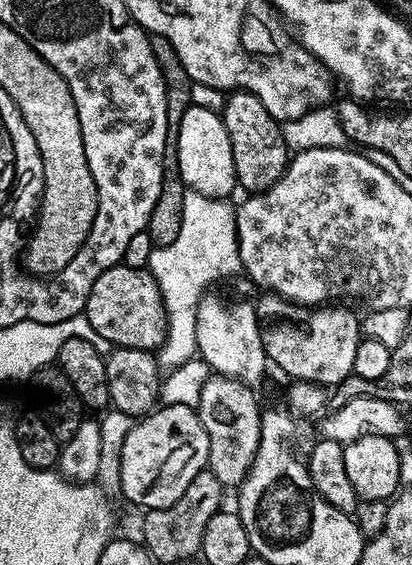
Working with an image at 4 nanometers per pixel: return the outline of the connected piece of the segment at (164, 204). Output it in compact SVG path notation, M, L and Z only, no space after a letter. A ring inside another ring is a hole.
M149 35L148 41L154 50L154 58L162 70L162 78L166 86L166 150L162 150L162 194L158 194L158 202L154 202L154 211L150 214L150 222L146 231L152 239L153 245L158 248L170 246L174 238L178 238L178 230L182 230L182 210L184 209L184 180L180 176L178 166L178 126L182 126L182 114L194 100L194 82L186 74L186 66L182 66L182 58L178 50L166 38Z

